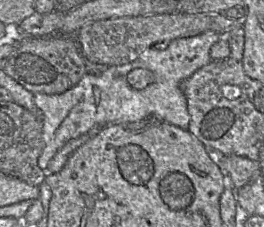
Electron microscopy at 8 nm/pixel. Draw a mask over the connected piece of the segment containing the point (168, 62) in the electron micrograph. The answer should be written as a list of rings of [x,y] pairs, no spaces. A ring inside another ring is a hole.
[[[206,31],[192,37],[177,38],[167,44],[156,44],[147,48],[130,63],[109,66],[100,75],[85,74],[74,87],[61,94],[33,93],[34,103],[42,112],[43,148],[38,158],[38,166],[46,170],[59,149],[95,126],[132,123],[147,117],[157,117],[188,130],[190,115],[180,85],[182,81],[212,61],[210,49],[220,37],[217,32]],[[137,68],[150,70],[154,74],[155,81],[143,89],[132,88],[127,82],[127,74]]]

